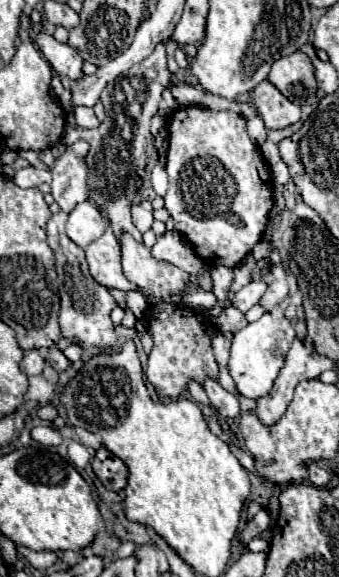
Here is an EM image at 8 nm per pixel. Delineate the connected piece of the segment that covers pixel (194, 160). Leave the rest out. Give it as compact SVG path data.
M183 107L171 113L167 123L167 173L169 189L165 209L175 219L177 231L193 245L207 265L235 267L263 239L269 211L273 209L273 179L259 147L249 139L245 119L235 111L211 111Z

